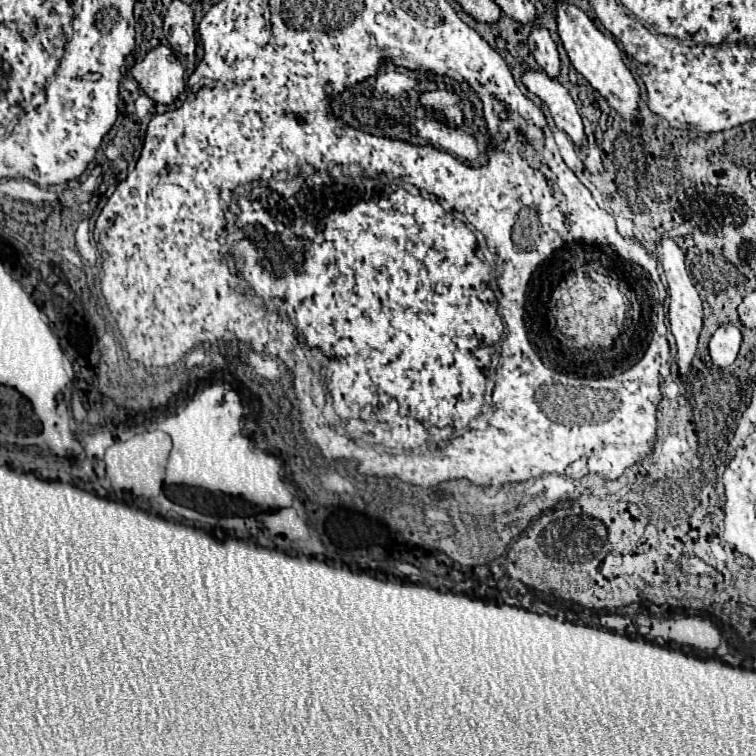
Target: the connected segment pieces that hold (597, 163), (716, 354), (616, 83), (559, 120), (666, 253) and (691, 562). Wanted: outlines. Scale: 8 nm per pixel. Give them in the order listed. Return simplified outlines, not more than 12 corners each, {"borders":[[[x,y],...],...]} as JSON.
{"borders":[[[588,137],[584,167],[598,175],[604,171],[602,153],[596,137]],[[720,325],[710,339],[710,357],[718,367],[734,363],[742,333]],[[572,3],[556,5],[578,73],[626,119],[640,89],[614,39]],[[544,71],[522,75],[558,129],[582,145],[584,125],[570,93]],[[672,239],[656,243],[668,279],[678,371],[690,369],[702,301]],[[684,557],[680,561],[680,571],[690,575],[708,573],[714,569],[700,559]]]}

